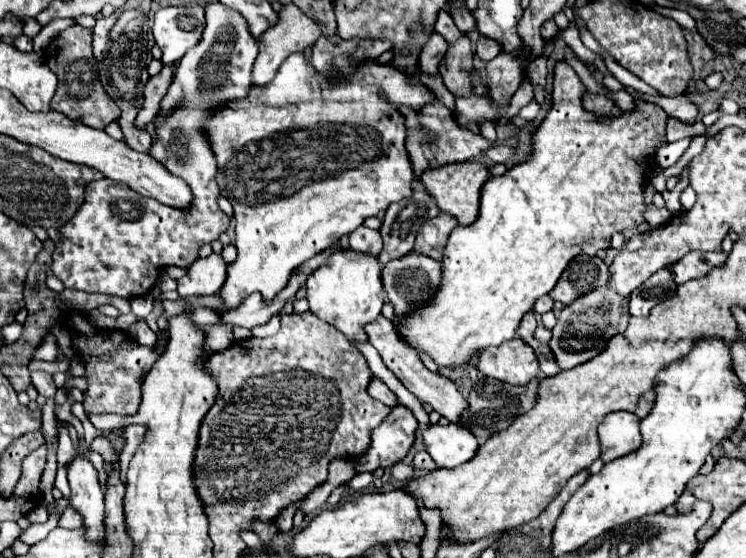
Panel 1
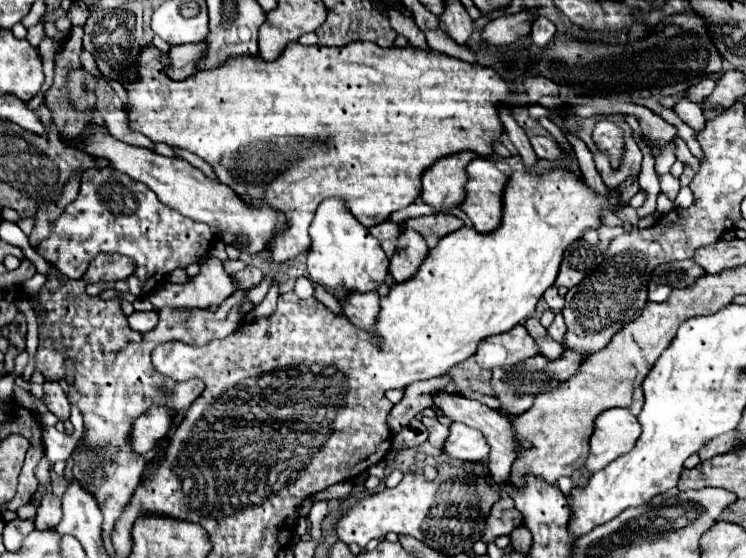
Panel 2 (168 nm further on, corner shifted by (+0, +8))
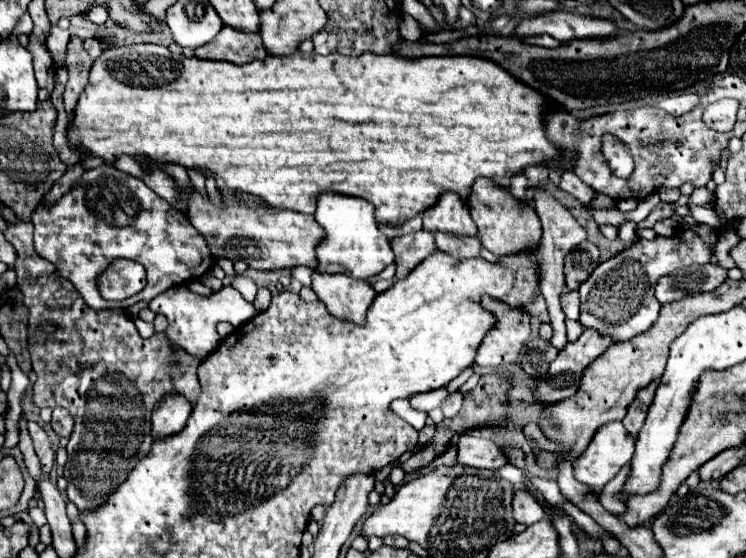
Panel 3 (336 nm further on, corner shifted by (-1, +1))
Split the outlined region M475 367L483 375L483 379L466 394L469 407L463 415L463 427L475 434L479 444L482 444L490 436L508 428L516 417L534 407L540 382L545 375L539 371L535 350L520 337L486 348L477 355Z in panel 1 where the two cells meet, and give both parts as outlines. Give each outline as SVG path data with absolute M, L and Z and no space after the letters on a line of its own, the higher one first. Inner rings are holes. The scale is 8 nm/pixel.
M514 337L499 346L486 348L477 355L475 367L483 377L519 387L530 383L530 379L539 374L535 350L520 337Z
M539 371L530 383L519 385L503 383L501 380L483 377L471 391L466 394L469 407L463 415L463 427L477 436L479 444L486 442L490 436L497 434L510 426L516 417L528 412L537 401L540 382L545 375Z

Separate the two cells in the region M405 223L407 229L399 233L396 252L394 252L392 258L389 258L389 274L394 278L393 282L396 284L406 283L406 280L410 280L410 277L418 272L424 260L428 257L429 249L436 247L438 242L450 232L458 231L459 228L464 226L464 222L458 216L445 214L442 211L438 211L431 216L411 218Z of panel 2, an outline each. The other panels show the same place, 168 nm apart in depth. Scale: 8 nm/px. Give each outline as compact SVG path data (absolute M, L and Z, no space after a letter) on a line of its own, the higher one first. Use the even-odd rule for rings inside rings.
M438 211L431 216L411 218L405 223L407 229L415 230L423 236L429 249L436 247L438 242L450 232L458 231L459 228L464 226L464 222L458 216L445 214L442 211Z
M406 229L397 238L396 252L389 258L389 274L394 283L402 284L421 268L429 255L429 247L415 230Z

